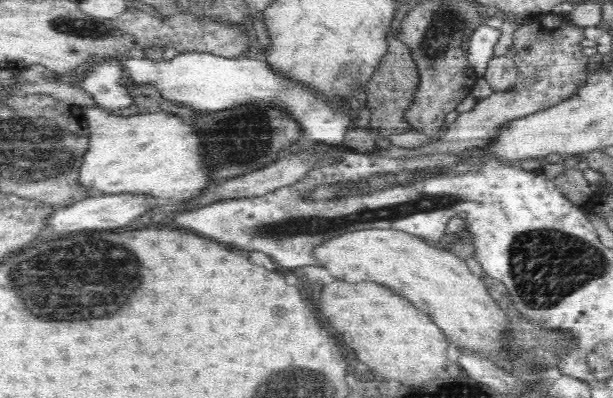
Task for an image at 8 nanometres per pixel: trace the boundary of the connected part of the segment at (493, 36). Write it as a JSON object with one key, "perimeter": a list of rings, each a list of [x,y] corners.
{"perimeter":[[[485,23],[471,32],[466,40],[465,51],[475,77],[482,77],[485,73],[488,61],[494,56],[494,46],[501,36],[500,29],[490,28]]]}

